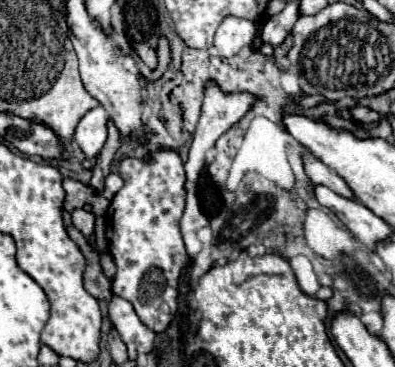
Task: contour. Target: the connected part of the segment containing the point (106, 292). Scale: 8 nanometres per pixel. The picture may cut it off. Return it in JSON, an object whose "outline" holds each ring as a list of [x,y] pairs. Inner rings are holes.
{"outline":[[[100,219],[100,227],[98,227],[98,235],[96,235],[96,247],[92,247],[88,243],[88,239],[76,227],[68,227],[66,231],[78,243],[82,253],[86,255],[86,261],[88,261],[86,275],[84,275],[86,291],[90,295],[94,295],[96,299],[108,303],[112,299],[112,289],[110,289],[112,281],[104,275],[104,271],[100,267],[100,255],[104,255],[108,251],[106,249],[106,239],[104,239],[104,219]]]}

